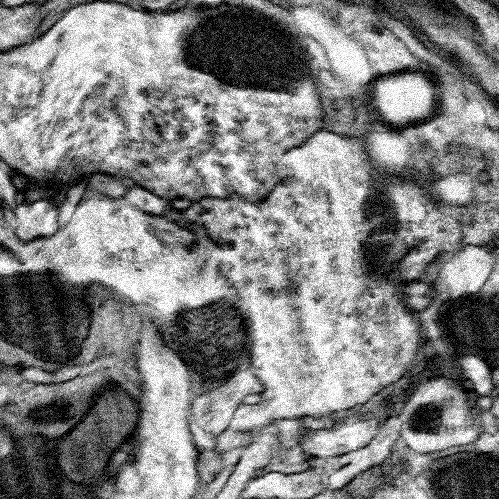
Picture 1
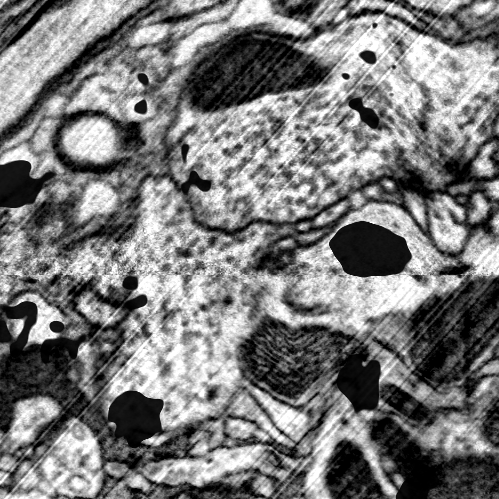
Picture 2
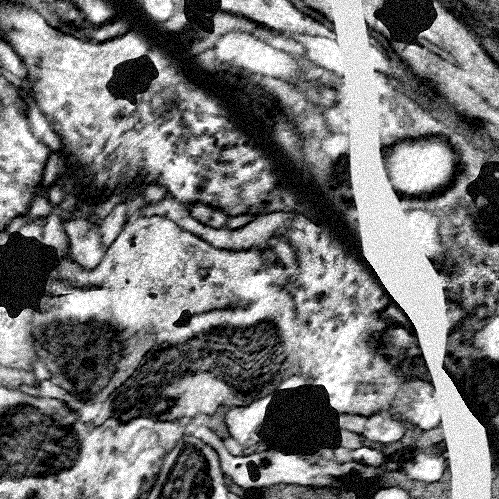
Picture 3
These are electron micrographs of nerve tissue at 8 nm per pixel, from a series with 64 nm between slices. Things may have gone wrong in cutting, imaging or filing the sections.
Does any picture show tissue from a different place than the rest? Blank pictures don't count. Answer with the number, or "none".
none

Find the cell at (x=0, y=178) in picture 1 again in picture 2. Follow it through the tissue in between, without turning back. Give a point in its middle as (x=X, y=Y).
(x=480, y=207)

